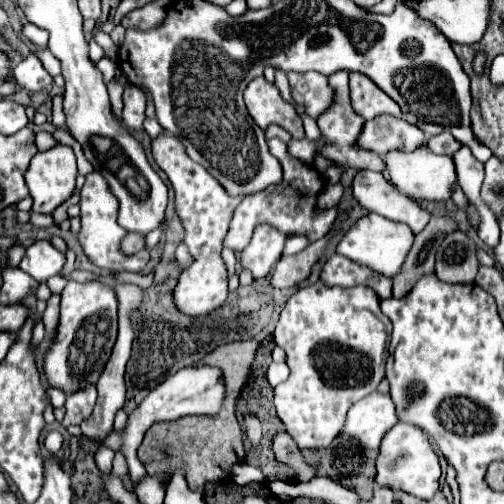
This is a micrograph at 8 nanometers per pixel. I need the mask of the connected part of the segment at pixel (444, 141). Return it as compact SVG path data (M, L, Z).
M447 132L445 134L437 134L437 136L431 136L427 140L427 148L431 152L435 152L435 154L449 154L449 156L453 156L461 146L463 144L459 144L453 136L447 136Z

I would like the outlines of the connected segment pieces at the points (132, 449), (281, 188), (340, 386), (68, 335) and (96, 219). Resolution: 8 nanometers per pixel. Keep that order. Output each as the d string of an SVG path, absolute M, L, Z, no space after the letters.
M207 364L181 368L179 372L165 378L155 390L151 390L147 394L147 398L129 414L123 432L115 432L115 430L109 432L107 440L103 440L103 444L107 448L111 448L113 452L121 452L125 456L131 480L135 484L139 484L147 476L143 464L137 458L137 448L143 440L143 434L157 422L177 420L177 418L183 418L183 416L217 416L219 410L221 410L223 400L225 400L225 384L223 384L221 368L207 366Z
M278 138L268 139L269 150L281 160L283 164L283 180L281 184L277 184L275 188L265 188L249 198L245 198L241 202L241 206L235 210L235 220L231 224L231 230L225 238L225 246L227 248L233 248L237 252L241 252L249 242L251 242L251 236L253 236L253 228L255 224L261 224L261 222L267 222L267 224L273 224L277 226L281 232L285 234L305 234L311 238L311 242L323 238L329 228L333 226L335 218L337 218L337 208L331 208L327 212L317 212L317 196L319 192L325 188L323 184L323 178L313 170L313 168L307 168L303 162L299 160L293 160L287 152L287 145L285 142Z
M315 282L289 298L275 328L275 344L287 352L287 366L291 368L291 376L273 390L273 404L285 426L285 432L297 442L301 450L327 448L343 430L351 404L377 390L389 354L387 343L391 330L392 324L381 312L377 294L363 284L351 288L329 288L323 282Z
M99 280L85 284L69 282L61 292L59 332L45 354L45 374L53 388L71 394L81 386L95 384L117 336L117 296L113 288Z
M99 172L87 174L85 186L81 190L81 232L79 232L79 242L83 246L85 256L99 268L107 268L111 274L119 272L141 272L149 262L149 250L139 251L139 254L125 256L121 254L121 238L125 236L125 230L121 232L121 226L117 224L117 210L119 202L115 196L109 192L107 182Z

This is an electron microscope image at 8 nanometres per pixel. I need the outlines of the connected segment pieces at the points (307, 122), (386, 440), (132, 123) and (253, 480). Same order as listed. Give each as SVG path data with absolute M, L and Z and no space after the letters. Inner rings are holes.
M297 106L295 110L297 110L299 117L303 121L306 138L314 142L319 140L321 138L321 132L318 128L316 120L307 116L302 106Z
M397 422L395 428L391 428L383 436L375 466L377 466L375 482L379 486L391 488L393 492L407 492L421 500L431 500L439 490L439 476L441 476L439 458L431 448L429 436L421 428L415 428L411 424Z
M127 86L123 104L123 124L129 130L141 130L145 120L145 94L137 86Z
M243 462L243 466L233 466L233 482L247 486L247 484L265 484L265 476L259 468L249 466Z

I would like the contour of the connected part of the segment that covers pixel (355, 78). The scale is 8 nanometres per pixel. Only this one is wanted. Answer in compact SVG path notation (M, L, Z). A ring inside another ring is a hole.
M349 74L349 90L351 90L351 106L365 120L373 120L381 114L389 114L399 118L401 108L395 100L391 100L377 84L373 84L363 74Z

